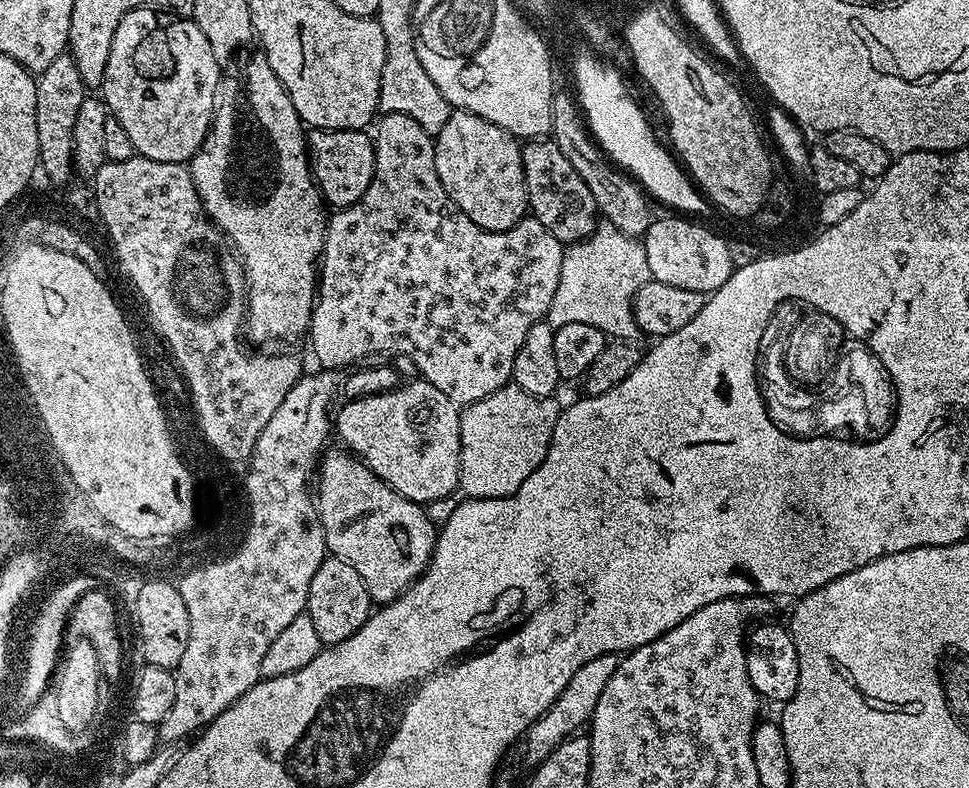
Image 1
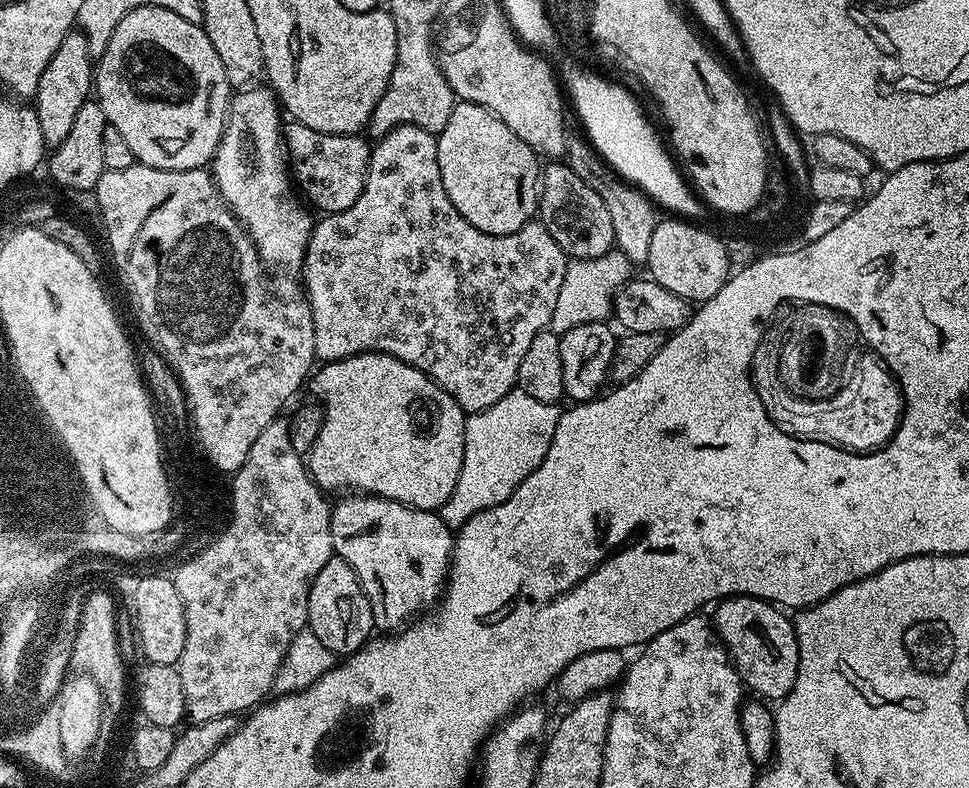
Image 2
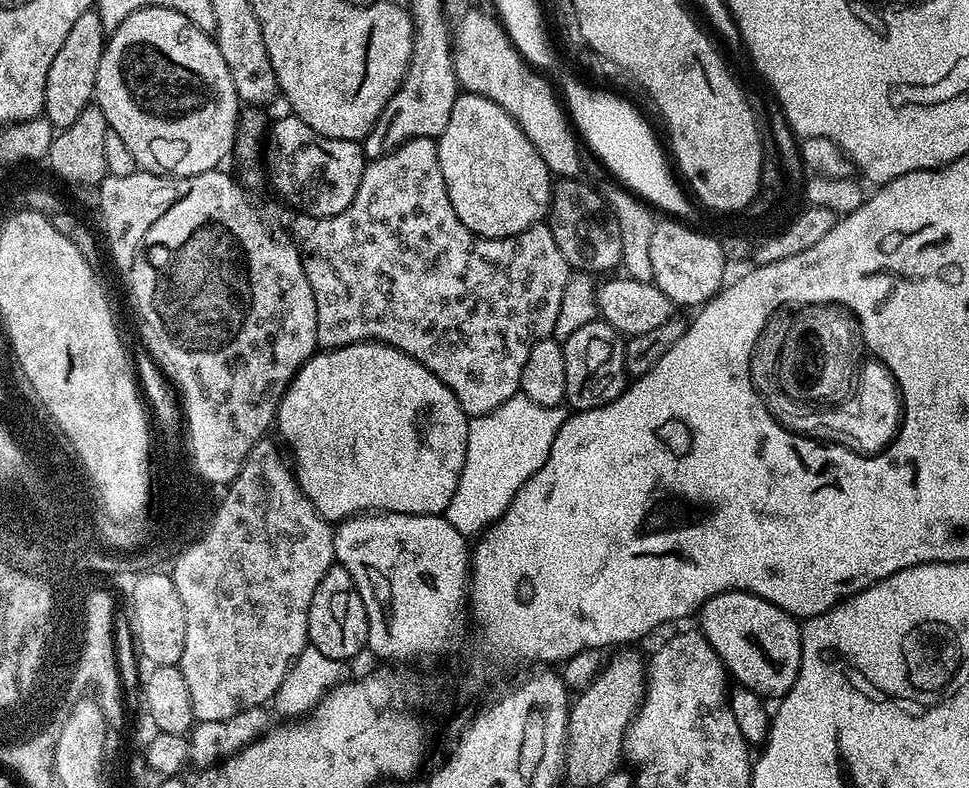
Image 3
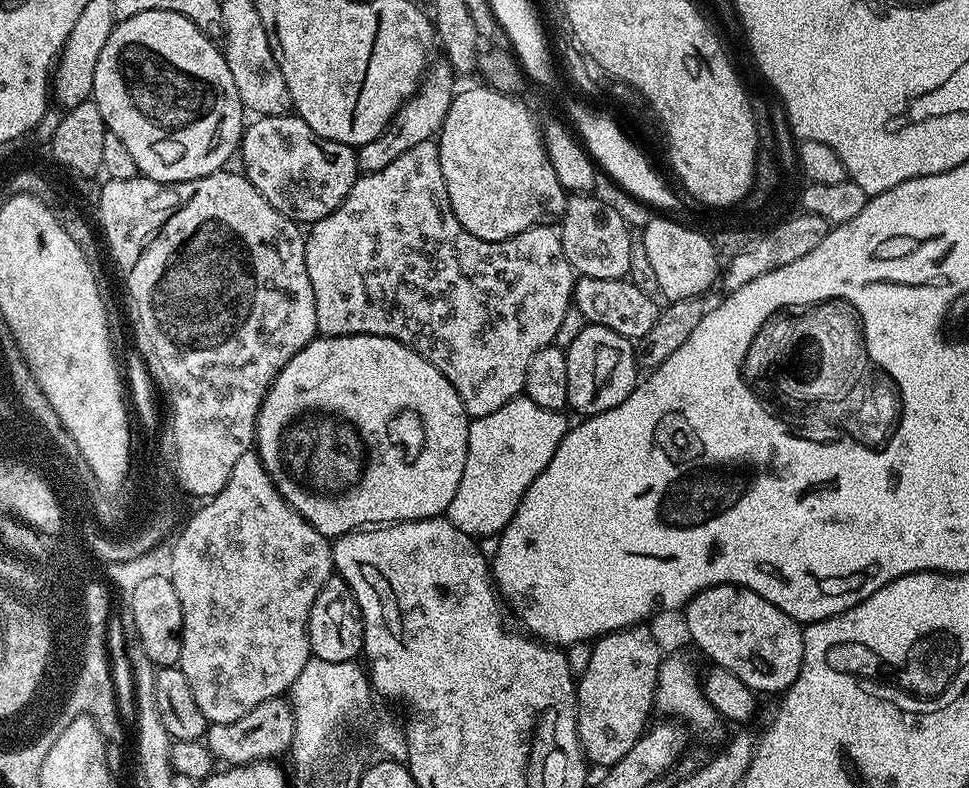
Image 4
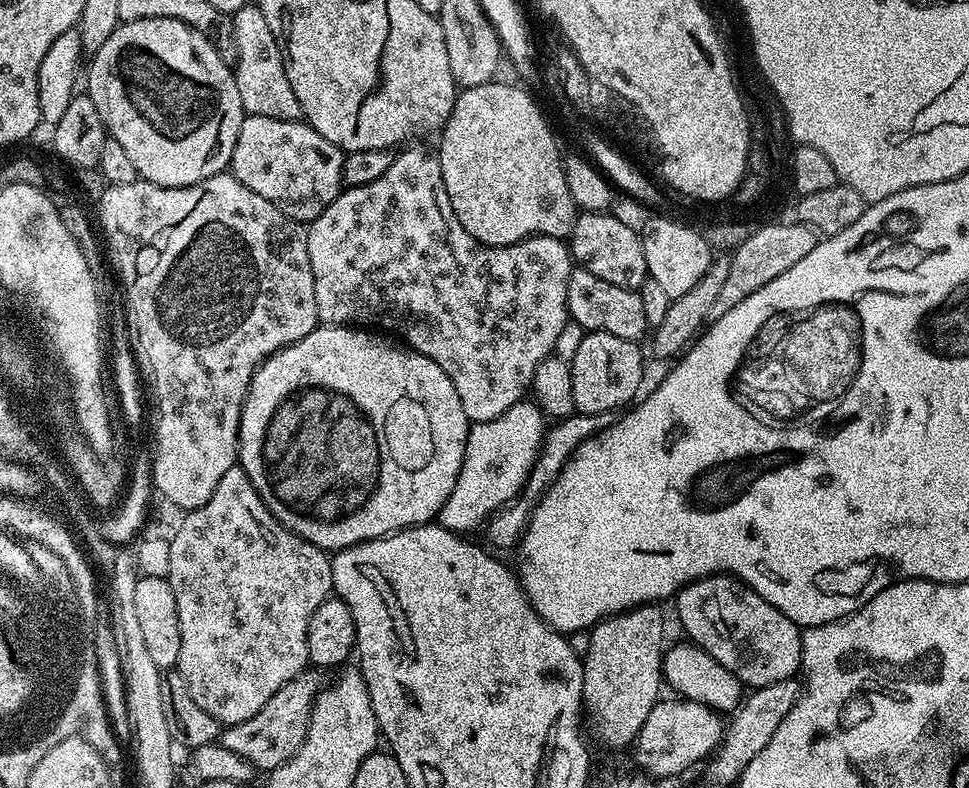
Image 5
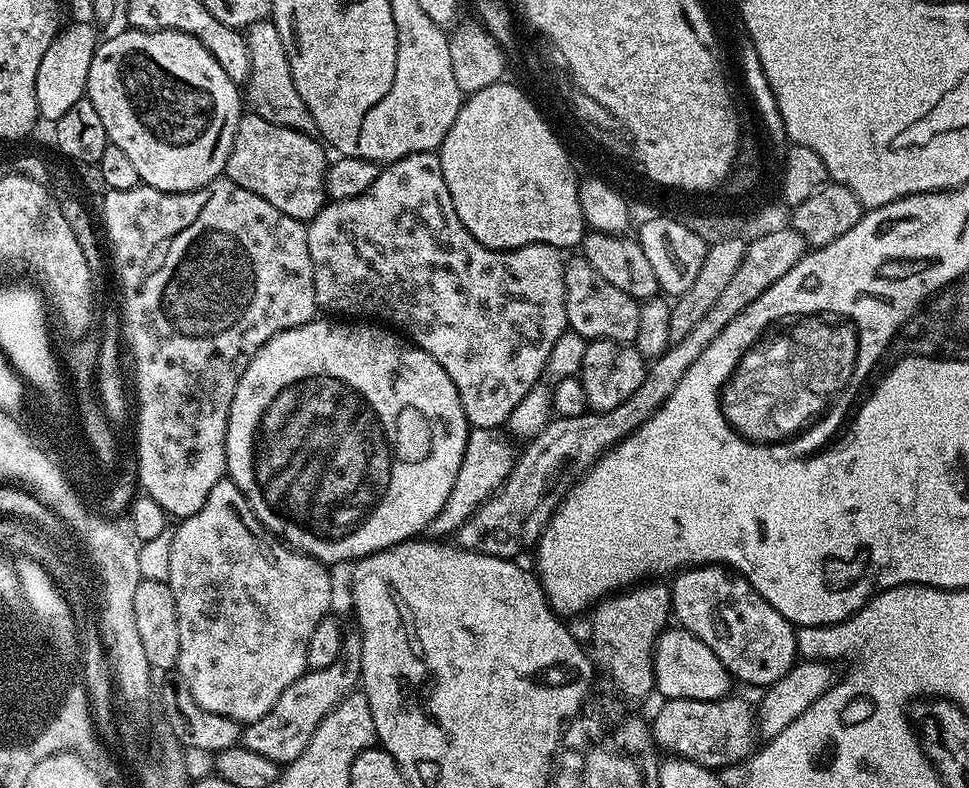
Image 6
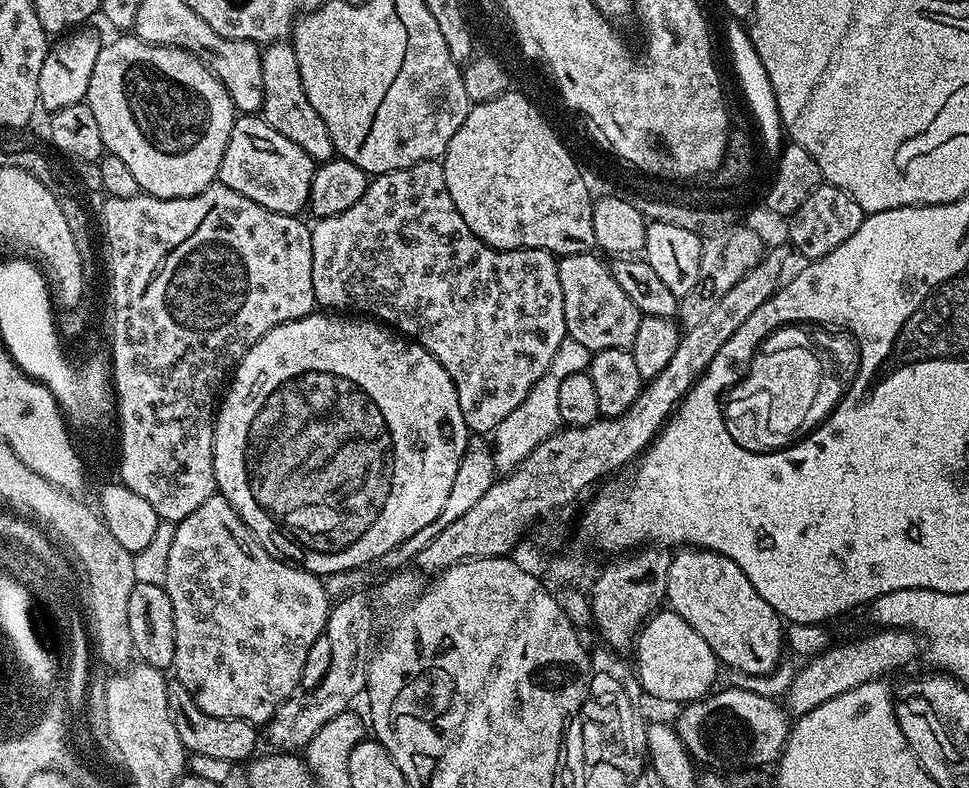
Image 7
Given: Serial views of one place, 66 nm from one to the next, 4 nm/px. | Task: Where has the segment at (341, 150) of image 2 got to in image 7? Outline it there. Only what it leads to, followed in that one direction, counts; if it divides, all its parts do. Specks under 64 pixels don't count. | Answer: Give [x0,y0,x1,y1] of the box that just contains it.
[218,114,317,216]

